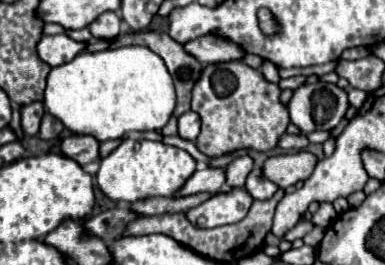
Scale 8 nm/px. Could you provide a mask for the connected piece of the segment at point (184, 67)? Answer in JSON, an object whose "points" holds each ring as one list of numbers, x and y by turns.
{"points":[[138,31,128,34,120,34,110,44,109,49,118,47,140,45,152,49,154,53,158,53,172,79,176,85,176,95,178,95,178,105,174,109,174,115,180,117,182,113,186,113,190,109,190,97,192,97,192,87,196,85,196,79,200,79,200,71,202,71,202,63,188,55,184,51,184,47,180,43,176,43,174,39,170,39,168,33,158,33,158,31]]}

